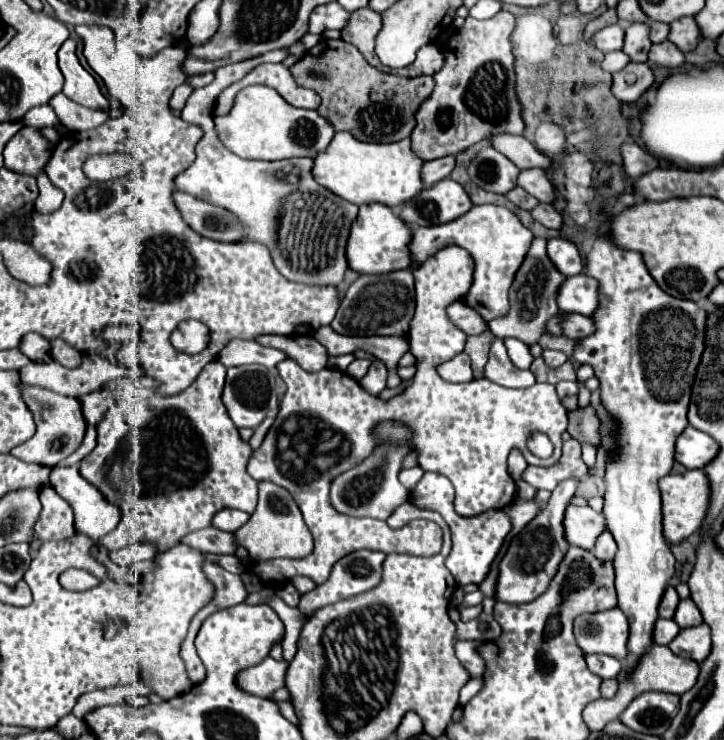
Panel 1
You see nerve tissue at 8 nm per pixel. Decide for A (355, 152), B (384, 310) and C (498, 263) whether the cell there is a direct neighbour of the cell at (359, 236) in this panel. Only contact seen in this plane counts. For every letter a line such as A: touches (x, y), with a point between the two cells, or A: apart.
A: touches (376, 202)
B: touches (384, 273)
C: touches (408, 251)

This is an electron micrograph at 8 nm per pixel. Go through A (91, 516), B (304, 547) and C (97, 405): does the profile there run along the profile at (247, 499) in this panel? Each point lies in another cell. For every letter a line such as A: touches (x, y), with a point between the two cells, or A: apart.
A: touches (106, 500)
B: touches (257, 498)
C: touches (108, 407)

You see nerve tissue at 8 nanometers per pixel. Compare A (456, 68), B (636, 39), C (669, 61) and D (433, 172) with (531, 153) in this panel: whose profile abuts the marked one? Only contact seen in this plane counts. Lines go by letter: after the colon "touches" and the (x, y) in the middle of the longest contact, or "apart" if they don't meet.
A: touches (504, 132)
B: apart
C: apart
D: apart

